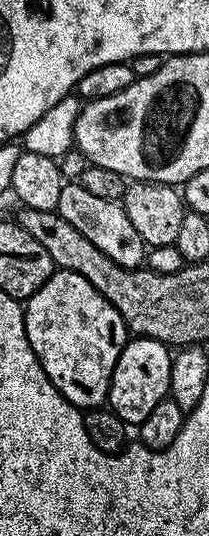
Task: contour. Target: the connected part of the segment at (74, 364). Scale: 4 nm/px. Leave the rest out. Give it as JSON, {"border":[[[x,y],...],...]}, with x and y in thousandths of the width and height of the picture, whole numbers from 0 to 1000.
{"border":[[[268,502],[153,556],[124,558],[120,612],[139,642],[234,709],[359,757],[474,761],[512,750],[541,687],[617,636],[617,618],[560,575],[344,504]]]}

